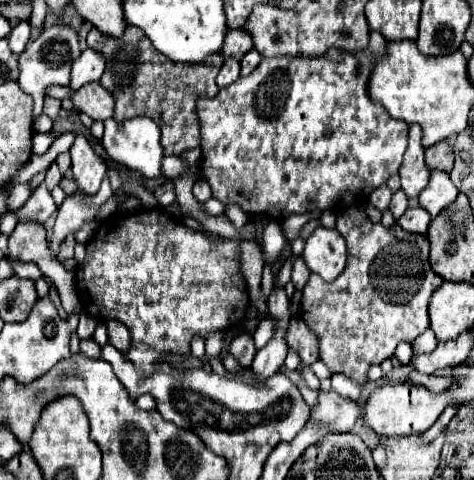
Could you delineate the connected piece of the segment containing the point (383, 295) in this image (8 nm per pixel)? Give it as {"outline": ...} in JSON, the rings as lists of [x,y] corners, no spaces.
{"outline":[[[345,208],[343,212],[337,212],[335,228],[347,240],[347,266],[333,282],[325,282],[321,276],[311,274],[303,288],[301,318],[319,336],[319,356],[329,370],[333,374],[341,372],[363,384],[367,382],[371,364],[381,364],[385,358],[391,358],[399,342],[411,344],[429,328],[429,300],[443,284],[443,278],[431,270],[427,236],[405,232],[399,224],[389,228],[373,224],[363,208]]]}

